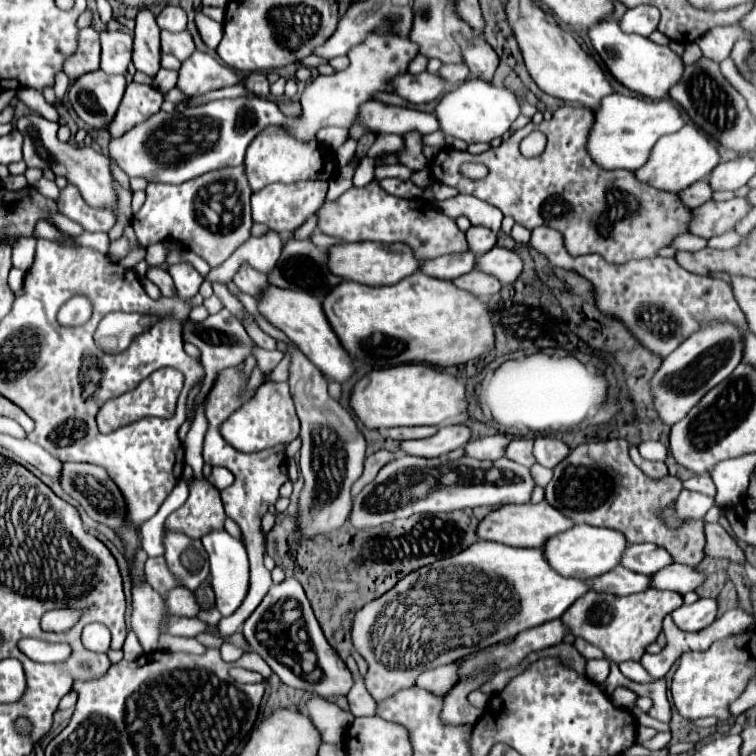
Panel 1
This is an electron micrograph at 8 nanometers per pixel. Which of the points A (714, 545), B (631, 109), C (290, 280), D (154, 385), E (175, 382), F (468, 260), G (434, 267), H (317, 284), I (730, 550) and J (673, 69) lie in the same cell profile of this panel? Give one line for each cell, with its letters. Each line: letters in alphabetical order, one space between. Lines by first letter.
A I
B
C H
D E
F G
J

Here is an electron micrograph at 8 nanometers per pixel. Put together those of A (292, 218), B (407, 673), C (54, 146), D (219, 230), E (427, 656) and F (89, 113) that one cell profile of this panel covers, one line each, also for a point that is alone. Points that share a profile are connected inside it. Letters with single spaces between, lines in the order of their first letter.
A
B E
C
D
F

